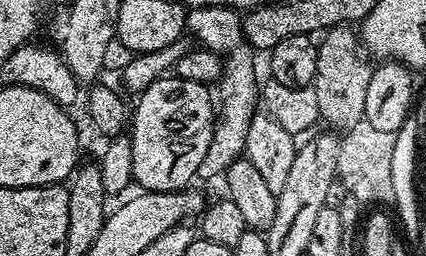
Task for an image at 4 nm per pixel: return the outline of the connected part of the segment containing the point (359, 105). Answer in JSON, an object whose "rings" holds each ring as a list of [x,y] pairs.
{"rings":[[[352,24],[337,25],[328,30],[317,46],[317,70],[312,83],[316,98],[319,99],[320,120],[334,125],[329,127],[340,131],[348,131],[362,124],[367,103],[367,83],[371,83],[374,68],[374,62]]]}

